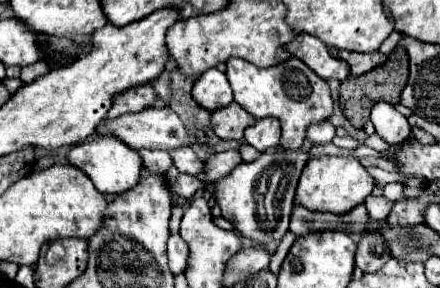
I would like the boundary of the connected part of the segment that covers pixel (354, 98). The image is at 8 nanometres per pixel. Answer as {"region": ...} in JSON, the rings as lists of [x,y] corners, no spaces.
{"region":[[[400,43],[394,49],[394,53],[390,53],[390,57],[384,65],[380,65],[378,69],[372,69],[370,73],[364,73],[362,77],[348,77],[346,81],[340,83],[340,107],[346,115],[346,119],[356,129],[362,129],[364,123],[368,121],[368,115],[370,115],[370,109],[374,103],[386,101],[386,103],[396,105],[400,101],[400,93],[406,85],[406,79],[408,79],[408,55],[406,55],[404,45]]]}

